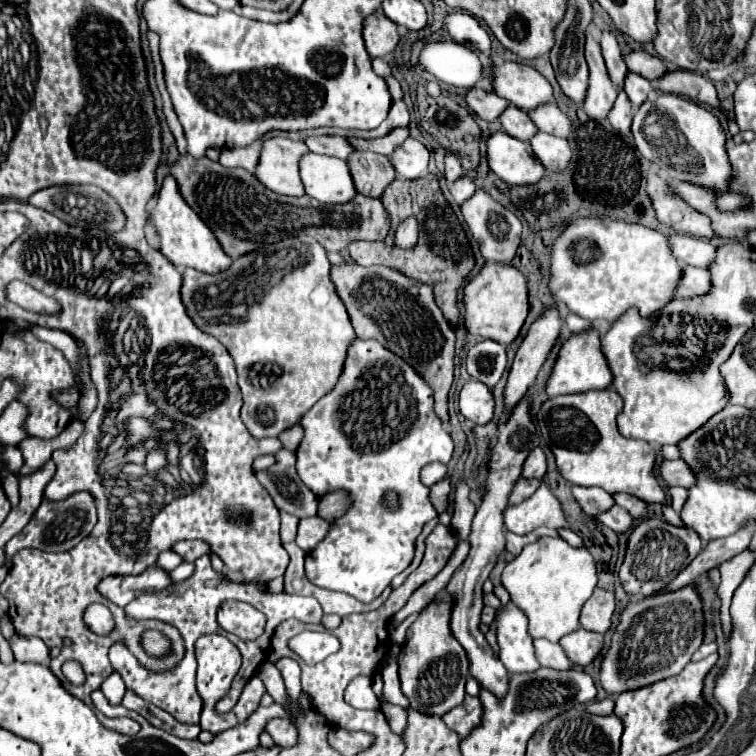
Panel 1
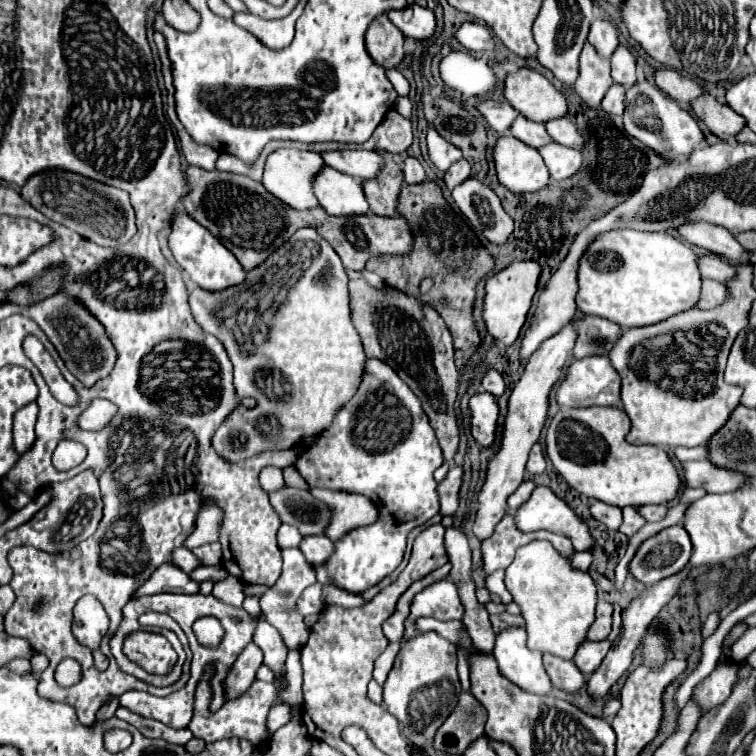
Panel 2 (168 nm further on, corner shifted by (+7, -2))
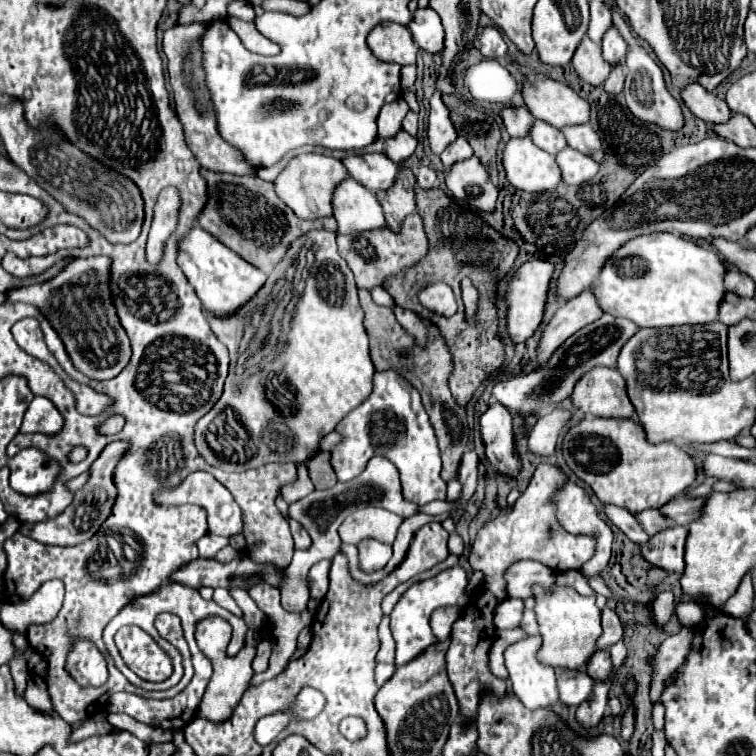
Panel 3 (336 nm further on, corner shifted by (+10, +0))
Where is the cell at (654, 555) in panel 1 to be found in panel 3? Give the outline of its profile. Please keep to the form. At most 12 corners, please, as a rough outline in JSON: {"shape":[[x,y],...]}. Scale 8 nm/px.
{"shape":[[669,527],[641,545],[645,561],[683,573],[687,529]]}

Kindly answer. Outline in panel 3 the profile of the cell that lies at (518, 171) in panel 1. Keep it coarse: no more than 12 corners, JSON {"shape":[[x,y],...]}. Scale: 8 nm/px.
{"shape":[[529,137],[503,149],[507,181],[529,193],[561,183],[555,157]]}

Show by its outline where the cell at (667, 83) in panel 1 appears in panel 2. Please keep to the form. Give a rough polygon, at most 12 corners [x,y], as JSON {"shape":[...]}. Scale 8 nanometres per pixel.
{"shape":[[712,95],[692,109],[722,141],[732,141],[746,125],[742,115]]}

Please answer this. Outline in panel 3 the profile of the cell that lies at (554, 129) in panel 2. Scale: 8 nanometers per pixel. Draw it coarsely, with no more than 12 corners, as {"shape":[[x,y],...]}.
{"shape":[[567,125],[561,133],[573,147],[597,161],[605,153],[591,125]]}

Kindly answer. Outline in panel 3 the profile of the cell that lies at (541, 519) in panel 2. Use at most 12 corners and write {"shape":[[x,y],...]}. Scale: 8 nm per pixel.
{"shape":[[565,483],[555,517],[571,535],[595,539],[583,571],[597,575],[611,555],[613,533],[585,489]]}

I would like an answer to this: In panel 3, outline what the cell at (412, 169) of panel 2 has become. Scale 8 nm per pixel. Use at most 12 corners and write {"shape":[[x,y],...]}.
{"shape":[[419,167],[415,173],[421,189],[437,187],[437,173],[429,167]]}

